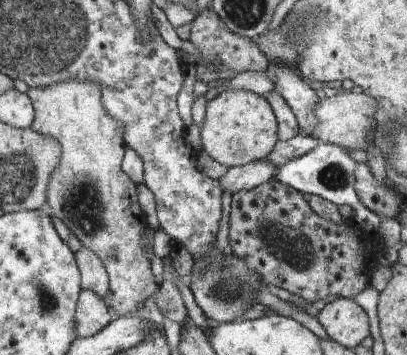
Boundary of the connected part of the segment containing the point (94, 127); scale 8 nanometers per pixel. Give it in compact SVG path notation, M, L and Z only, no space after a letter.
M67 80L49 86L31 86L27 94L32 99L35 110L34 130L39 134L55 137L61 146L65 146L65 162L61 162L61 170L53 174L53 190L49 190L49 204L46 204L45 208L77 236L83 247L95 251L105 265L109 292L104 301L113 319L125 314L132 315L137 312L137 306L141 302L155 295L157 284L153 280L151 260L147 258L145 246L141 244L141 234L145 232L147 224L143 220L141 210L137 210L137 188L122 168L127 145L124 140L124 125L106 110L101 86L91 80Z

